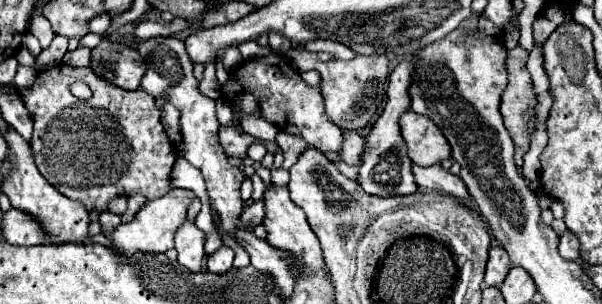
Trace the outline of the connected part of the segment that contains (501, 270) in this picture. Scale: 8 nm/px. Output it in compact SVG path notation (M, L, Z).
M490 248L490 258L488 258L486 276L484 276L486 286L498 288L504 282L508 270L510 270L510 260L508 260L508 254L504 252L504 248Z

